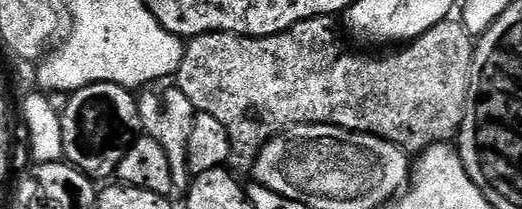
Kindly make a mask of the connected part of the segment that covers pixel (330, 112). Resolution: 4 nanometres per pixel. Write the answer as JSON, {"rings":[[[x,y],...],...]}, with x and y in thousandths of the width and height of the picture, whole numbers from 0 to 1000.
{"rings":[[[605,77],[582,96],[525,172],[452,172],[448,153],[398,153],[387,172],[368,177],[360,196],[354,292],[343,316],[335,368],[337,416],[366,488],[366,507],[389,545],[404,545],[404,565],[420,565],[446,684],[446,746],[462,785],[483,794],[508,684],[525,670],[540,632],[550,632],[569,593],[640,593],[663,612],[667,632],[699,632],[707,651],[722,651],[728,670],[749,679],[761,708],[774,708],[778,732],[805,737],[830,689],[851,689],[866,675],[881,636],[883,593],[891,579],[891,522],[902,474],[902,388],[910,340],[910,182],[891,139],[881,91],[862,86],[818,144],[801,191],[789,196],[770,249],[753,249],[747,268],[690,268],[684,249],[667,249],[653,196],[653,134],[646,120],[646,77]]]}

